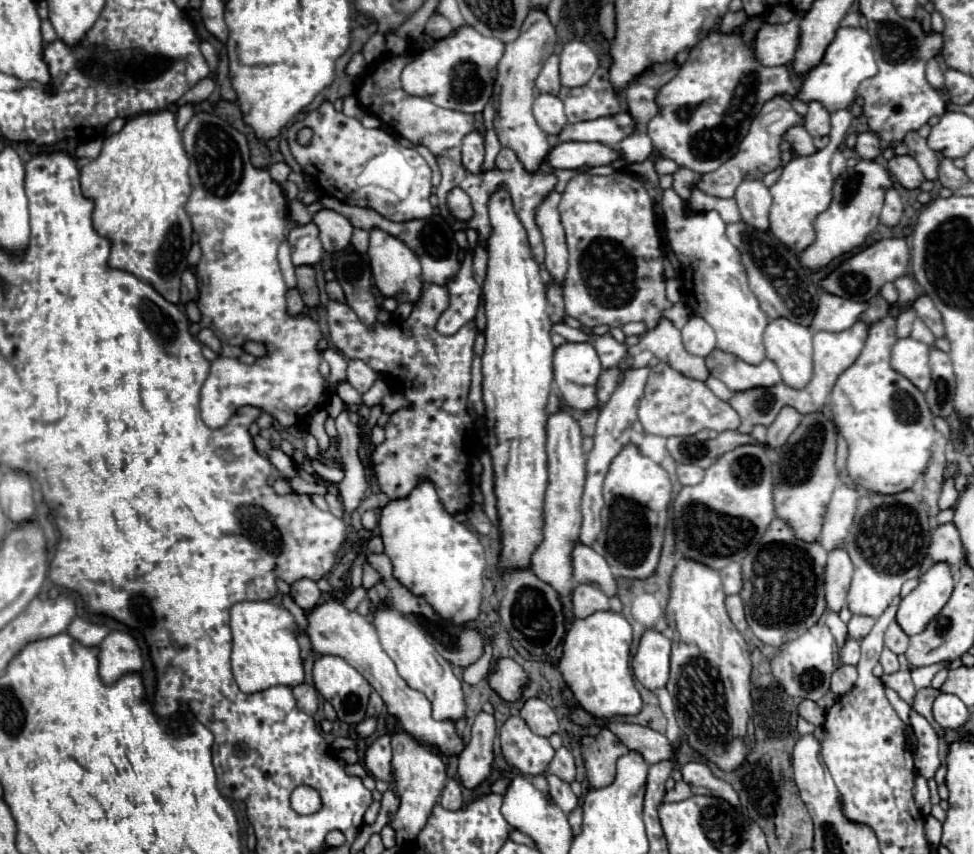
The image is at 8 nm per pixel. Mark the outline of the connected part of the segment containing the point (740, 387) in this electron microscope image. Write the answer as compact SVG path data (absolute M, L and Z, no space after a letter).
M711 351L705 357L707 369L713 377L721 379L731 391L745 391L751 387L771 387L781 381L779 369L771 359L763 359L759 365L743 363L739 357L727 351Z

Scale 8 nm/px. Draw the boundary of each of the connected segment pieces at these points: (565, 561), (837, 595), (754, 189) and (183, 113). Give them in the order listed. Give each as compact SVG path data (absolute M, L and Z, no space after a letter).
M563 409L547 419L547 455L549 455L549 487L545 495L545 539L531 559L531 571L549 583L563 599L565 615L571 617L571 549L581 527L581 495L585 485L585 457L581 449L581 431L577 421Z
M837 547L829 553L827 567L825 567L825 597L827 607L833 611L841 611L847 599L849 583L853 575L853 563L843 547Z
M745 177L743 183L737 187L735 201L739 205L739 211L741 211L741 217L745 223L749 223L761 231L765 231L769 227L767 215L769 215L769 207L771 207L771 195L761 179Z
M185 103L185 105L181 105L176 112L176 120L177 127L183 131L183 127L187 125L187 121L193 117L193 113L195 113L195 107L193 107L193 103Z

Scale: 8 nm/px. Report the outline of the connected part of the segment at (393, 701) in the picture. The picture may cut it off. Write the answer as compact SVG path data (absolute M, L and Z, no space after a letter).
M341 599L323 601L323 603L319 603L319 607L305 611L305 615L309 621L305 633L311 639L313 651L317 655L339 655L347 663L351 663L381 695L387 711L401 721L401 725L407 733L411 733L421 743L435 745L441 753L447 753L447 755L459 755L463 751L465 745L463 745L461 737L455 733L455 725L451 721L435 721L431 717L431 703L427 701L427 697L423 693L411 689L401 679L393 659L383 651L383 647L379 643L375 625L367 617L359 615L357 611L349 611Z

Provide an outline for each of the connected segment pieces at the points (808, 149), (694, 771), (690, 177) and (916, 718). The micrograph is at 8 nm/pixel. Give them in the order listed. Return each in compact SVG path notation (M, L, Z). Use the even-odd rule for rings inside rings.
M799 125L799 127L789 127L783 135L783 139L797 151L797 155L811 155L817 149L813 147L813 137Z
M685 763L679 767L685 783L691 787L693 795L711 795L719 799L727 799L735 809L741 809L737 791L723 779L715 777L705 763Z
M687 167L679 169L677 173L673 173L673 189L683 195L685 201L689 201L691 197L691 185L695 181L695 173L693 171L687 171Z
M911 711L911 727L913 733L917 737L917 749L915 749L915 767L917 773L923 775L925 779L931 779L937 771L939 757L937 757L937 745L939 745L939 737L935 733L935 729L915 711Z

